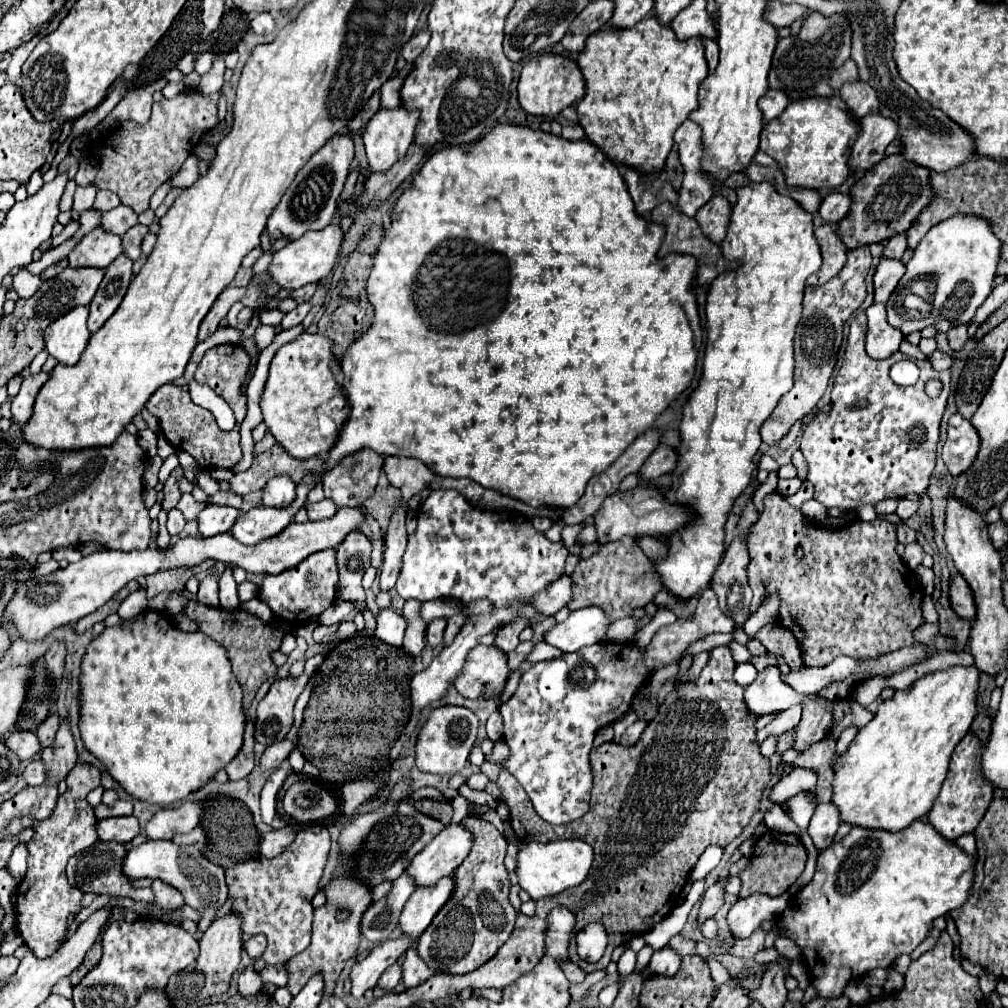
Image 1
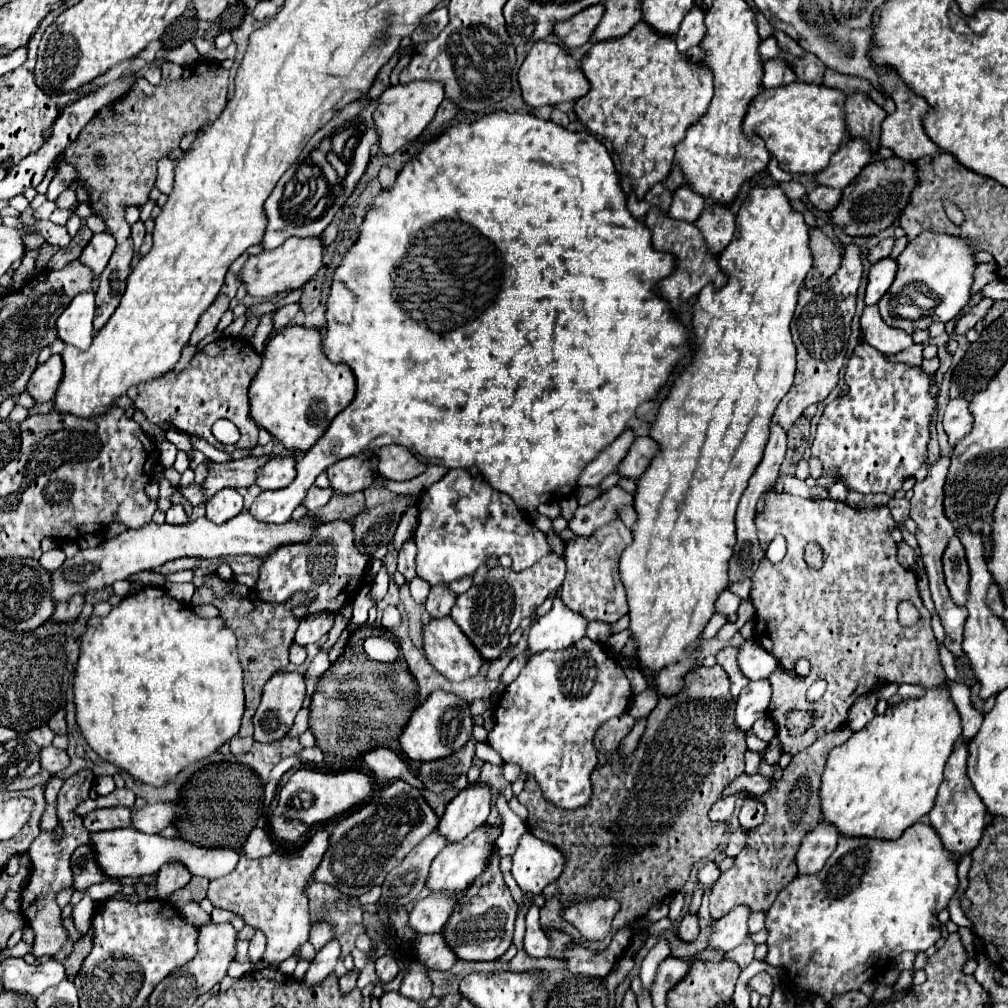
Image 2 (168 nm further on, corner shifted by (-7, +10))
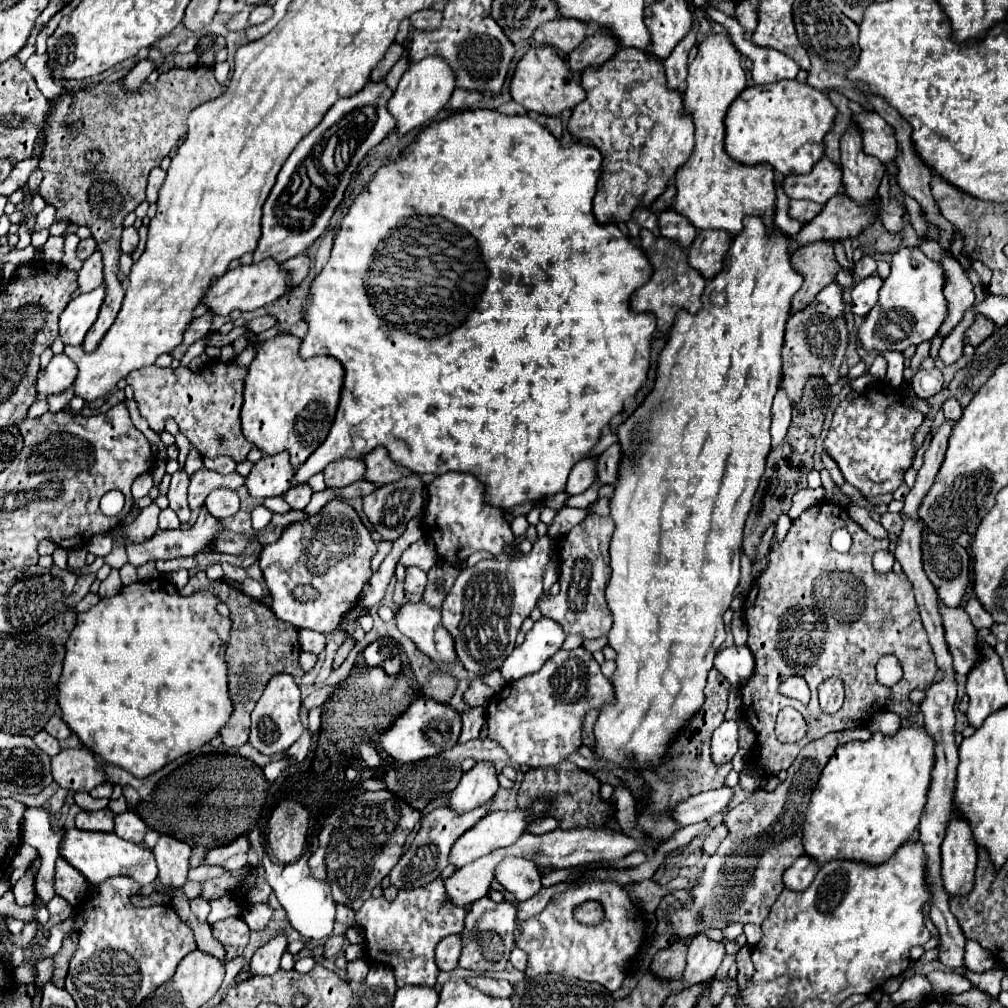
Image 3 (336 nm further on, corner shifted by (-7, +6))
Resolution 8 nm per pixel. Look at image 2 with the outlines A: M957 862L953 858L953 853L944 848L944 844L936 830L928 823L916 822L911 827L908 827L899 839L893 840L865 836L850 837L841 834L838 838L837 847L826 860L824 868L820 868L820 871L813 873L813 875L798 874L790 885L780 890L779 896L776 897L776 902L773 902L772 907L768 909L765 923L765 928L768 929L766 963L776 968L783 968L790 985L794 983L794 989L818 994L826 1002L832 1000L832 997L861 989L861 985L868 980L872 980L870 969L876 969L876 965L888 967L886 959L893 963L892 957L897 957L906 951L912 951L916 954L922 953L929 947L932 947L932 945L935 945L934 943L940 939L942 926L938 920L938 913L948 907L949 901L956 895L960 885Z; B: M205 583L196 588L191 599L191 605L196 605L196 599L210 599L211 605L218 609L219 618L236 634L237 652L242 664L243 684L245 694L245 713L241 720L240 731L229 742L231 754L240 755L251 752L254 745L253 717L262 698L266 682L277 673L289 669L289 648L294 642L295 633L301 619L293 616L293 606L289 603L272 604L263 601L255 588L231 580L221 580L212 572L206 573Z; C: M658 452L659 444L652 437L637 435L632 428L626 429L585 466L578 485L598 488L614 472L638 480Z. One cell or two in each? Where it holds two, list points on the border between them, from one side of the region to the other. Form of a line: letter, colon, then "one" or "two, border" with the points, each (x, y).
A: one
B: one
C: two, border (637, 435), (617, 466), (617, 472)

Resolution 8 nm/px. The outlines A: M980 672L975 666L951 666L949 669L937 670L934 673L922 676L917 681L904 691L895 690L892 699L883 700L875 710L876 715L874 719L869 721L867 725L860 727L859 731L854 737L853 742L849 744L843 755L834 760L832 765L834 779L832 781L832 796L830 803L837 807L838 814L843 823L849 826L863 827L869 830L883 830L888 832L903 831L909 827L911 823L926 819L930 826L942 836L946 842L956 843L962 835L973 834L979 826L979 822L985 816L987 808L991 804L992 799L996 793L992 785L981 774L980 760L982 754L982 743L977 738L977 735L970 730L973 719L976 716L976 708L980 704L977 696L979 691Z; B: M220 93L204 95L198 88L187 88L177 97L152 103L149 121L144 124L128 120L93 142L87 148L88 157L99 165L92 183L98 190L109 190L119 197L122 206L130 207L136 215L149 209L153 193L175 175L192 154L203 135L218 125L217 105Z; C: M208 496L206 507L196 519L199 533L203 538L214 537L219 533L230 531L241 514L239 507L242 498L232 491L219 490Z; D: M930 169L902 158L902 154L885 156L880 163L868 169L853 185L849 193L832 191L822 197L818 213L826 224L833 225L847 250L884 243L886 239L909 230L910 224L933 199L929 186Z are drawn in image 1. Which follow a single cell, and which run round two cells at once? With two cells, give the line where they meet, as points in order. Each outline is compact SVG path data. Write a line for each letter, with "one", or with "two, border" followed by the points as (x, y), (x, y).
A: two, border (969, 729), (951, 753), (946, 774), (925, 818)
B: one
C: two, border (206, 504), (228, 504), (238, 510)
D: two, border (848, 193), (850, 197), (848, 210), (833, 225)

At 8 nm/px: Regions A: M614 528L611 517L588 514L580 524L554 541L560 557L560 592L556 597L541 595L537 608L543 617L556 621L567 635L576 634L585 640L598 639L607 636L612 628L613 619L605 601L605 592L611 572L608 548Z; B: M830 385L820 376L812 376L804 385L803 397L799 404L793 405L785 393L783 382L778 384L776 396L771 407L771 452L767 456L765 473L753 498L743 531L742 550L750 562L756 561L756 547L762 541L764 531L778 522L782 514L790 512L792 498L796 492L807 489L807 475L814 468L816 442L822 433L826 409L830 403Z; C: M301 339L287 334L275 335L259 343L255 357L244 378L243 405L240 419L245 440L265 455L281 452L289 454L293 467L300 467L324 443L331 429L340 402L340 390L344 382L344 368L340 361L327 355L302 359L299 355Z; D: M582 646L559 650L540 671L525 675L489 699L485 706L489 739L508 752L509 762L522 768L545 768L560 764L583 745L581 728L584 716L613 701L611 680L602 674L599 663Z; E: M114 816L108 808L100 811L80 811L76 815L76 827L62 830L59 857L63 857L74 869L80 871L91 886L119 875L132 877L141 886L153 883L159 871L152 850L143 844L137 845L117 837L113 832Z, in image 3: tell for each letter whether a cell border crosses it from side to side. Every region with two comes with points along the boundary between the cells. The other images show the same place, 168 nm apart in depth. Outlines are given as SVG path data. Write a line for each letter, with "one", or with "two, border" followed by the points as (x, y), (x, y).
A: one
B: two, border (793, 406), (786, 435), (780, 443), (772, 447)
C: one
D: one
E: two, border (75, 827), (83, 830), (112, 832)

